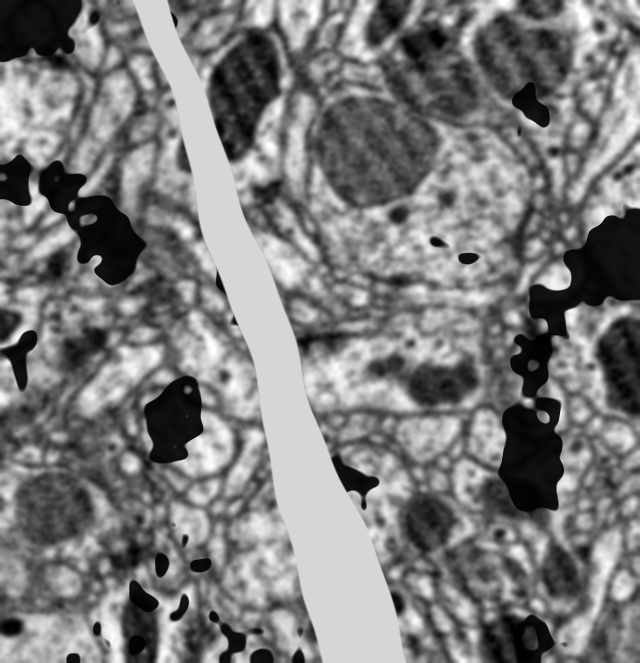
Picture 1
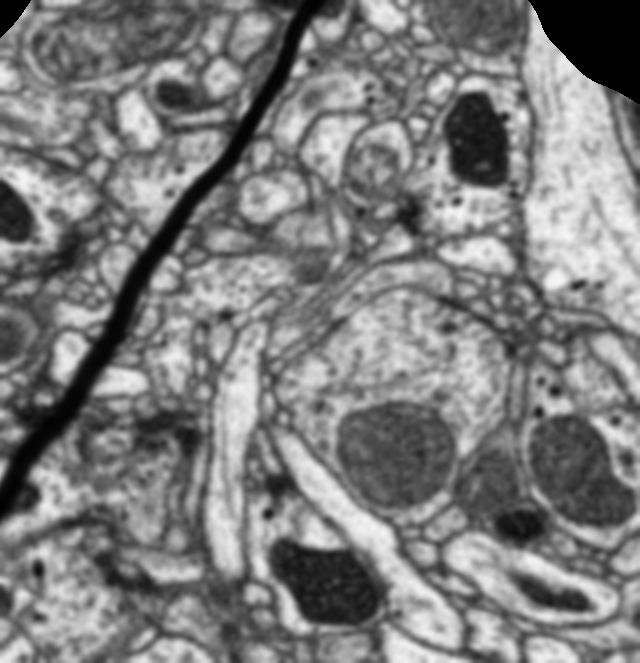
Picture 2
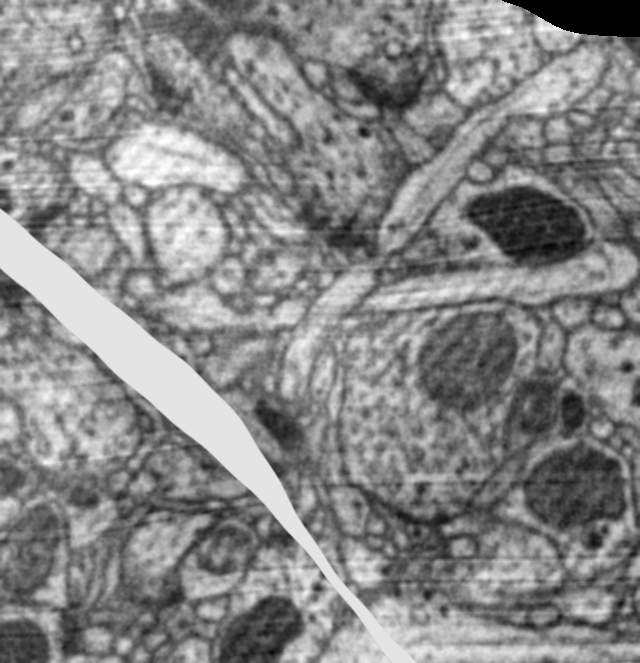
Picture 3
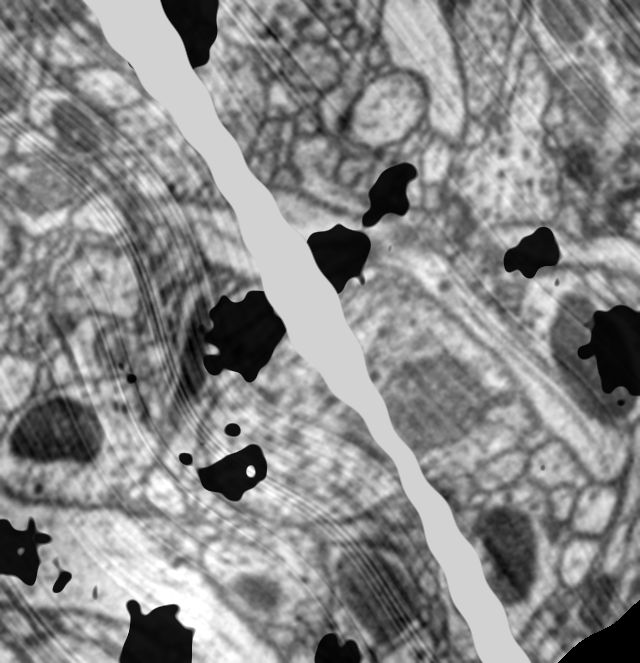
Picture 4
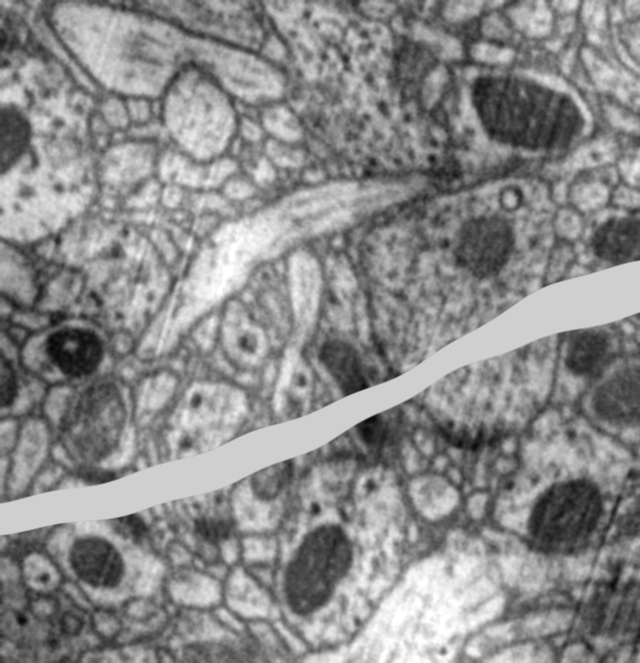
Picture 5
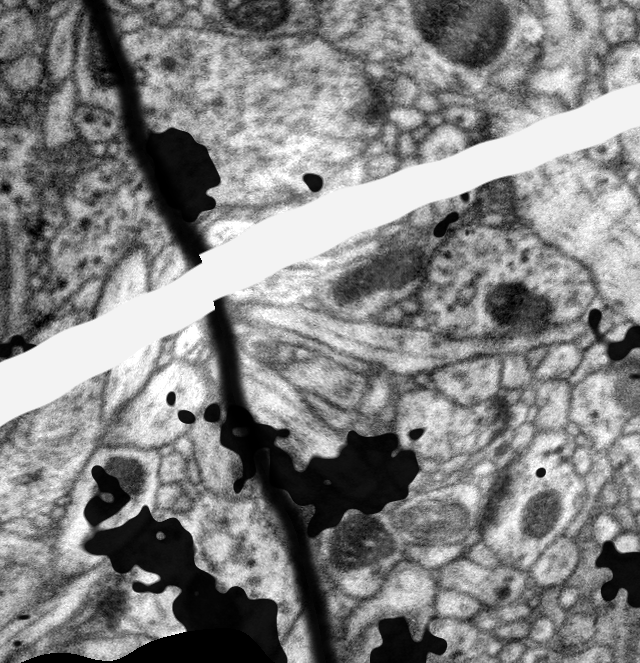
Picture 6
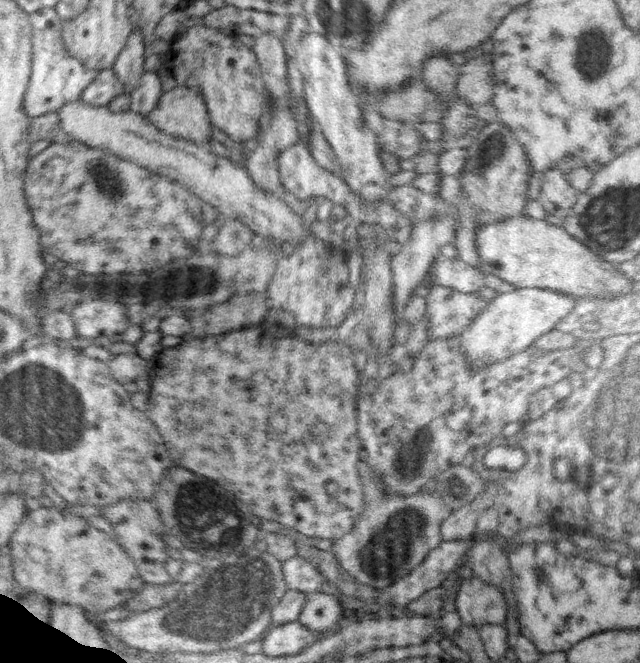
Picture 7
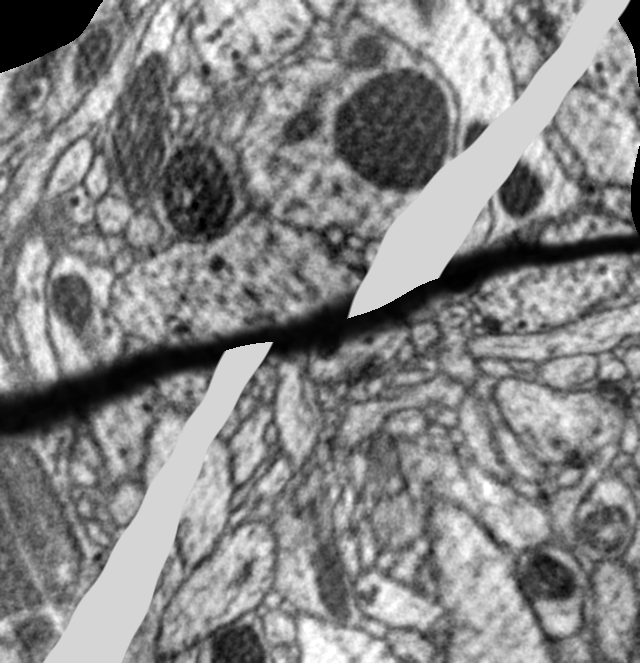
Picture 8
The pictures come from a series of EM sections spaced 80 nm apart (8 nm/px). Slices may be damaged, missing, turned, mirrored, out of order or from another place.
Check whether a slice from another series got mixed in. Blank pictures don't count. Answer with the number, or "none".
none

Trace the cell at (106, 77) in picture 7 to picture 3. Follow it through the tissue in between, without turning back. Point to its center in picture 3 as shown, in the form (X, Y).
(189, 660)

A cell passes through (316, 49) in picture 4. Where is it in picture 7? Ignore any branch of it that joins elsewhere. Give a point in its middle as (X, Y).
(493, 182)

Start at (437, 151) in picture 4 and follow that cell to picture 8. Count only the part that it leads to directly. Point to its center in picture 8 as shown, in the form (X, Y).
(250, 454)

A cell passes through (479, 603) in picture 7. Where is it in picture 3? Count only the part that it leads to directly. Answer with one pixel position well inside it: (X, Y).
(527, 134)

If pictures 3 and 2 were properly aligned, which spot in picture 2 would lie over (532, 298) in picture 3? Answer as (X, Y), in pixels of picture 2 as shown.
(389, 535)

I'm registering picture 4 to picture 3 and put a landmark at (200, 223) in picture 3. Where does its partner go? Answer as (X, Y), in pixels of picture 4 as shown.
(394, 113)

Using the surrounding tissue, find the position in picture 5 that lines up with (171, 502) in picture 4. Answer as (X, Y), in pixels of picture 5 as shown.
(441, 497)

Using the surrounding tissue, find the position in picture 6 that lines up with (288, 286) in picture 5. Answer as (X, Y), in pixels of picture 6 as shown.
(267, 326)

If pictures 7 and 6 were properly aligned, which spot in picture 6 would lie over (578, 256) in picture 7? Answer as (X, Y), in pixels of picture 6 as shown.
(132, 437)

